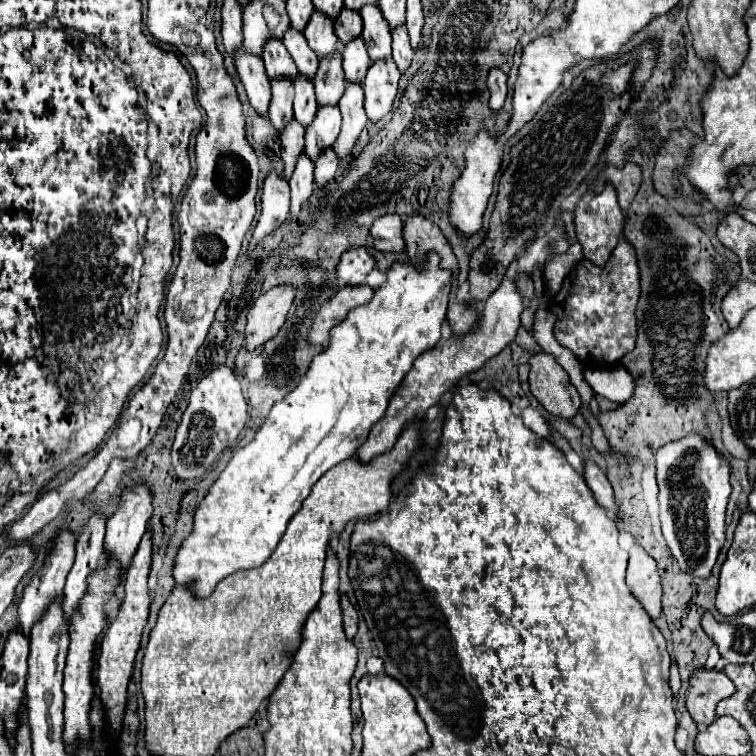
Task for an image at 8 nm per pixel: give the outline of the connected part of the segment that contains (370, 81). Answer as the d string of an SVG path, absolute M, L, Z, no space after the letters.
M385 57L381 61L375 61L365 79L365 111L371 123L381 121L393 105L393 99L397 95L397 81L401 77L401 71L397 69L393 57Z

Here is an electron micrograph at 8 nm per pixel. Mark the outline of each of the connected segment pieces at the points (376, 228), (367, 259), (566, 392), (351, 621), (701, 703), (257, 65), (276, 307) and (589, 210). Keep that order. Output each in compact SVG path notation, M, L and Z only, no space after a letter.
M387 213L383 217L377 217L369 229L373 237L373 247L377 251L403 251L405 241L401 237L401 217Z
M365 247L349 249L337 263L337 277L343 285L363 285L369 271L375 267L375 259Z
M539 351L529 359L529 387L533 397L553 415L573 419L579 413L579 393L567 371L553 355Z
M341 595L341 609L343 609L343 625L345 625L345 633L349 639L355 637L357 633L357 611L355 607L349 603L347 595Z
M697 669L689 679L687 689L687 711L697 725L709 725L715 717L715 707L721 699L729 697L735 691L733 681L721 671Z
M245 45L235 49L233 57L235 57L235 67L239 73L239 79L243 81L245 89L247 89L253 109L259 115L267 115L269 97L271 97L271 81L265 75L265 65L263 65L261 57L247 51Z
M279 285L261 293L247 311L245 325L245 349L253 351L279 333L285 323L287 311L293 303L295 289L289 285Z
M605 183L601 193L589 193L589 191L583 193L575 205L573 215L575 215L575 235L577 235L579 243L583 245L585 259L603 267L607 263L607 259L611 257L611 251L615 249L619 235L623 231L623 223L625 223L625 217L617 203L617 193L615 193L613 185Z

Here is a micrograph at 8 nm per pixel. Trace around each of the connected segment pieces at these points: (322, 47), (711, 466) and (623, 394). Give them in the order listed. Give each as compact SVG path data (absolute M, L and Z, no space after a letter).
M313 11L307 27L305 27L305 37L309 47L313 47L313 51L321 57L325 53L333 53L333 49L337 49L337 35L333 29L333 19L321 11Z
M689 435L659 447L655 459L663 537L681 571L707 579L725 543L725 507L731 495L729 463L721 459L713 445L705 447L699 435Z
M619 365L603 367L603 369L587 369L585 381L593 387L595 393L615 403L625 403L635 391L633 377Z

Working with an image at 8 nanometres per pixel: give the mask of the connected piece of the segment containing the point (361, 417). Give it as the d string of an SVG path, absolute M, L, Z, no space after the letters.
M435 251L427 253L423 267L401 261L393 263L387 271L387 281L375 289L371 301L351 309L345 321L333 327L329 345L313 357L297 389L273 405L269 417L259 427L251 443L233 455L225 471L209 489L207 497L199 503L193 533L185 537L175 557L175 585L187 585L193 589L191 593L195 597L209 597L223 577L263 565L283 537L289 519L301 509L319 477L357 453L371 427L385 415L393 393L401 385L413 361L441 339L453 273L449 269L441 269L439 263L441 257Z

